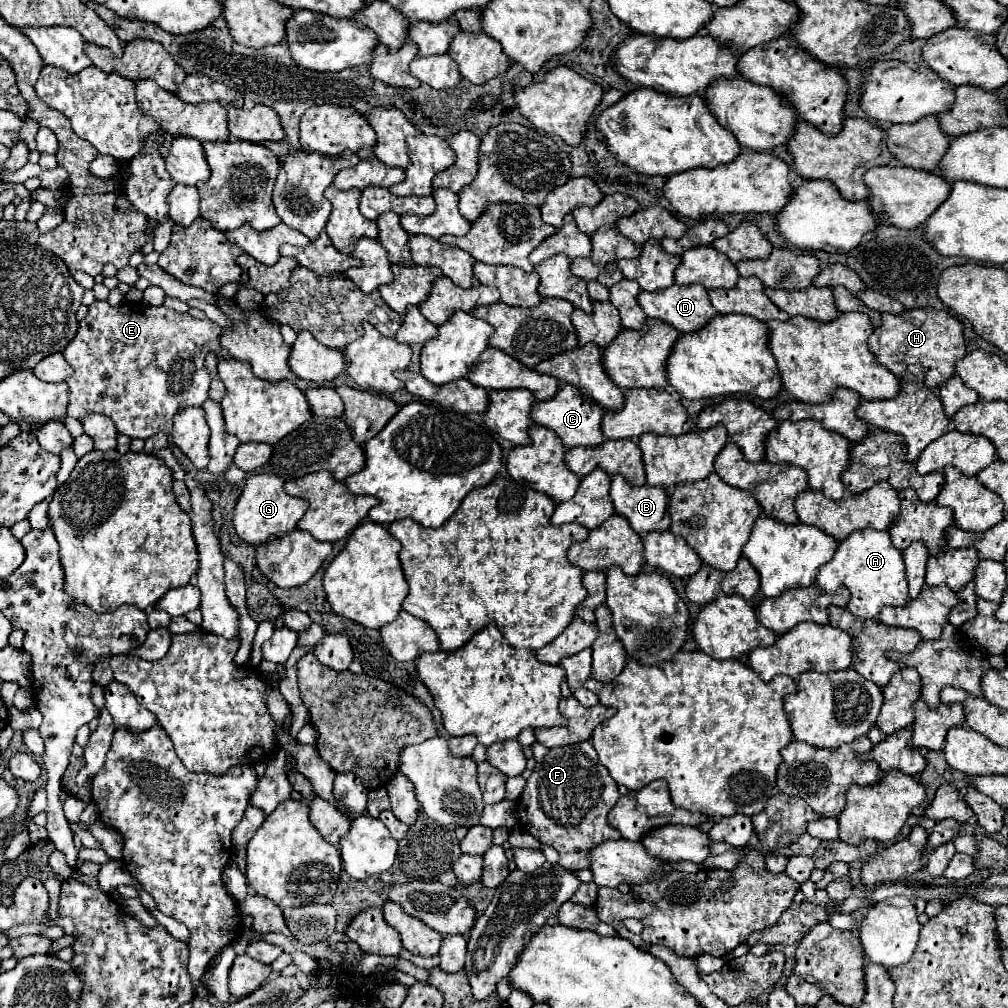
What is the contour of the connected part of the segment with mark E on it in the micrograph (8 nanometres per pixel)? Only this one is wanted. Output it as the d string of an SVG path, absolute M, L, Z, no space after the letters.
M94 301L90 307L88 307L88 313L86 317L78 323L78 331L76 331L76 337L68 343L68 347L62 351L64 359L68 361L68 365L74 369L74 373L70 377L66 377L66 385L68 385L68 415L74 417L74 419L80 419L80 417L86 417L88 413L100 413L100 415L106 415L114 421L118 433L124 433L128 437L140 437L140 439L148 439L152 437L154 433L158 431L166 431L170 433L172 429L172 419L174 415L182 409L182 407L200 407L204 403L204 399L208 399L208 389L210 389L210 375L204 367L204 357L208 351L218 351L220 349L220 327L210 321L210 319L194 319L192 315L188 313L178 313L174 309L168 309L168 307L152 307L152 305L146 305L146 303L122 303L118 307L112 307L108 301Z

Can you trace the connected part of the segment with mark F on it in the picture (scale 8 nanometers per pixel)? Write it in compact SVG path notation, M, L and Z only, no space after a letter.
M582 741L576 745L566 747L554 747L550 749L540 761L536 761L536 767L532 775L526 781L526 787L518 799L518 817L524 831L534 835L542 845L550 845L560 853L560 865L570 871L588 869L588 849L608 841L608 839L620 839L620 831L612 829L606 821L608 811L618 803L620 793L616 781L608 775L608 769L600 765L598 755L590 741Z

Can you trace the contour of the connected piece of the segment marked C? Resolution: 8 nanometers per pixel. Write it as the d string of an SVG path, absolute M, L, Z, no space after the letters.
M566 383L566 385L560 385L558 393L550 399L550 401L536 401L532 405L532 411L530 411L530 419L550 431L554 431L564 447L578 447L578 445L584 445L584 447L596 447L600 443L604 443L604 435L602 435L602 429L600 429L600 421L602 421L602 407L596 405L596 401L592 401L590 397L586 397L580 389L576 389L574 385Z

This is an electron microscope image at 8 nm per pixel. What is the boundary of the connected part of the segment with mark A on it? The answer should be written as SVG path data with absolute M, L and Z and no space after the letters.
M860 529L850 533L844 541L840 541L832 561L818 569L816 583L826 593L832 593L838 585L844 585L850 591L850 601L846 605L848 611L862 619L874 619L882 607L898 607L908 599L902 553L892 545L888 531Z

